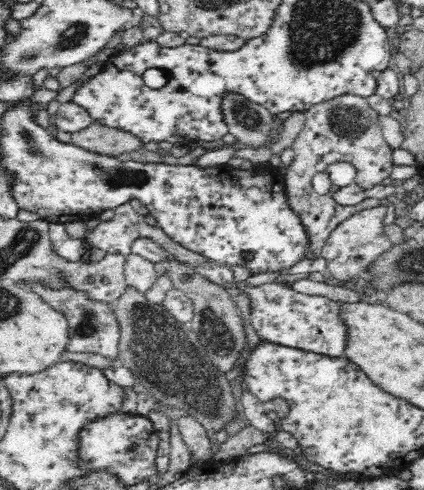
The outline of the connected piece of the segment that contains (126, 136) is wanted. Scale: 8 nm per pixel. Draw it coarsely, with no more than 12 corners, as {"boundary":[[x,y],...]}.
{"boundary":[[97,121],[71,142],[109,156],[139,150],[144,140]]}

